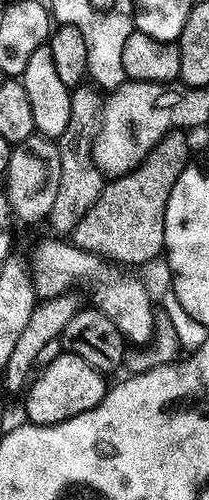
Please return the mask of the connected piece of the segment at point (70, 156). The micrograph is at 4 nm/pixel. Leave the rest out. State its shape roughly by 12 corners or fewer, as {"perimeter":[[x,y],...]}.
{"perimeter":[[96,85],[71,88],[58,140],[62,177],[46,220],[60,237],[106,182],[92,156],[104,120]]}

